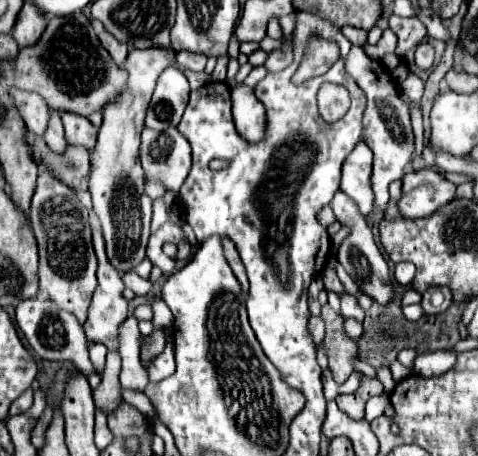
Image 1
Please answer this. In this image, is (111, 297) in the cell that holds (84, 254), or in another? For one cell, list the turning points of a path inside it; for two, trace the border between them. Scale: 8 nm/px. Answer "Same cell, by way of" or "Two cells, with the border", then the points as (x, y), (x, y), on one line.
Two cells, with the border (83, 325), (86, 323), (89, 307), (92, 303), (93, 293), (97, 288), (97, 257), (93, 247), (92, 230)

